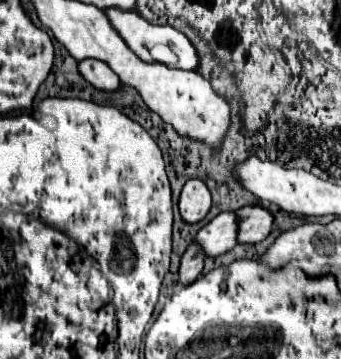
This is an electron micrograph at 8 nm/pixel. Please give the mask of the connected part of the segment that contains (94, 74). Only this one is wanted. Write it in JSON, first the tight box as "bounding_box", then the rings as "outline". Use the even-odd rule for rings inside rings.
{"bounding_box":[78,59,120,91],"outline":[[[82,59],[78,63],[78,71],[82,73],[82,77],[94,85],[96,89],[104,89],[104,91],[116,91],[120,87],[120,79],[118,75],[114,75],[114,71],[108,67],[108,63],[98,61],[98,59]]]}

